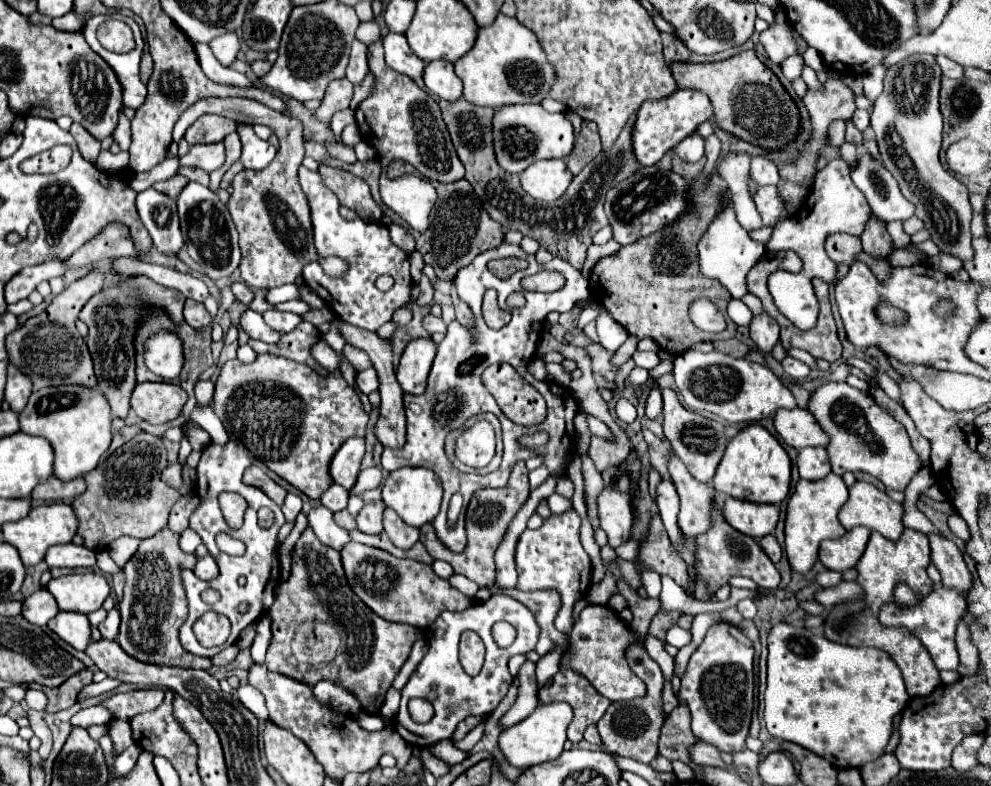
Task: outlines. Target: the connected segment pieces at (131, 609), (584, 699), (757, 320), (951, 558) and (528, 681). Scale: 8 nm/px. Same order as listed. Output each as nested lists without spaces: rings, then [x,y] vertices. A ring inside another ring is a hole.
[[[167,526],[151,538],[141,540],[137,552],[123,568],[127,582],[123,590],[123,600],[119,604],[121,628],[117,642],[129,656],[147,664],[201,670],[211,668],[209,658],[185,652],[185,648],[179,642],[179,628],[187,620],[187,596],[181,584],[181,568],[193,570],[195,564],[197,556],[183,552],[179,548],[179,534],[171,532]]]
[[[561,668],[541,690],[539,700],[543,704],[549,702],[567,702],[573,706],[575,716],[571,722],[571,730],[567,730],[567,736],[573,744],[583,740],[583,732],[587,726],[595,724],[605,710],[609,708],[609,700],[601,696],[581,674]]]
[[[761,312],[759,316],[753,316],[749,324],[751,340],[757,344],[757,350],[763,354],[769,354],[779,340],[779,324],[775,318],[771,318],[767,312]]]
[[[941,534],[929,536],[929,542],[931,542],[931,562],[941,572],[941,578],[943,578],[941,584],[945,588],[955,588],[959,594],[967,596],[973,584],[973,578],[971,578],[971,572],[967,570],[967,564],[959,548]]]
[[[525,662],[521,668],[519,668],[519,696],[517,696],[517,702],[515,706],[503,716],[503,726],[513,726],[517,722],[521,722],[523,718],[527,718],[535,704],[537,704],[537,682],[535,682],[535,664],[533,662]]]

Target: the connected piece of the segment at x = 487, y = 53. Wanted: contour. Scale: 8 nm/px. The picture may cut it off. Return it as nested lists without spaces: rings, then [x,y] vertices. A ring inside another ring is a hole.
[[[499,14],[491,26],[479,28],[475,46],[455,62],[455,72],[463,80],[465,100],[491,108],[539,104],[557,80],[557,72],[547,60],[535,32],[503,14]]]

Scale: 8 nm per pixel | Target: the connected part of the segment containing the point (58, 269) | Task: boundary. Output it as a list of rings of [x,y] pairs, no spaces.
[[[53,262],[53,264],[39,264],[39,266],[29,266],[21,270],[17,276],[13,276],[5,286],[5,300],[9,304],[15,304],[23,298],[27,298],[39,282],[49,280],[53,276],[61,276],[65,272],[63,262]]]

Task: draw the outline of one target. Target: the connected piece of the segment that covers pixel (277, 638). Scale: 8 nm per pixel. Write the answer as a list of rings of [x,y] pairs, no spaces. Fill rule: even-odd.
[[[309,526],[303,530],[295,544],[291,576],[285,584],[277,586],[275,604],[269,610],[269,616],[273,620],[273,642],[265,658],[265,666],[269,670],[301,680],[309,686],[315,686],[319,680],[341,682],[359,698],[363,710],[369,714],[379,714],[385,692],[409,658],[411,646],[423,638],[423,632],[409,624],[385,626],[389,624],[387,620],[381,620],[377,614],[373,614],[359,598],[355,602],[355,594],[351,596],[351,586],[347,584],[345,572],[341,568],[341,554],[321,544]],[[315,620],[329,622],[329,628],[335,628],[335,640],[339,640],[339,648],[333,662],[305,664],[293,656],[293,638],[297,626]]]

